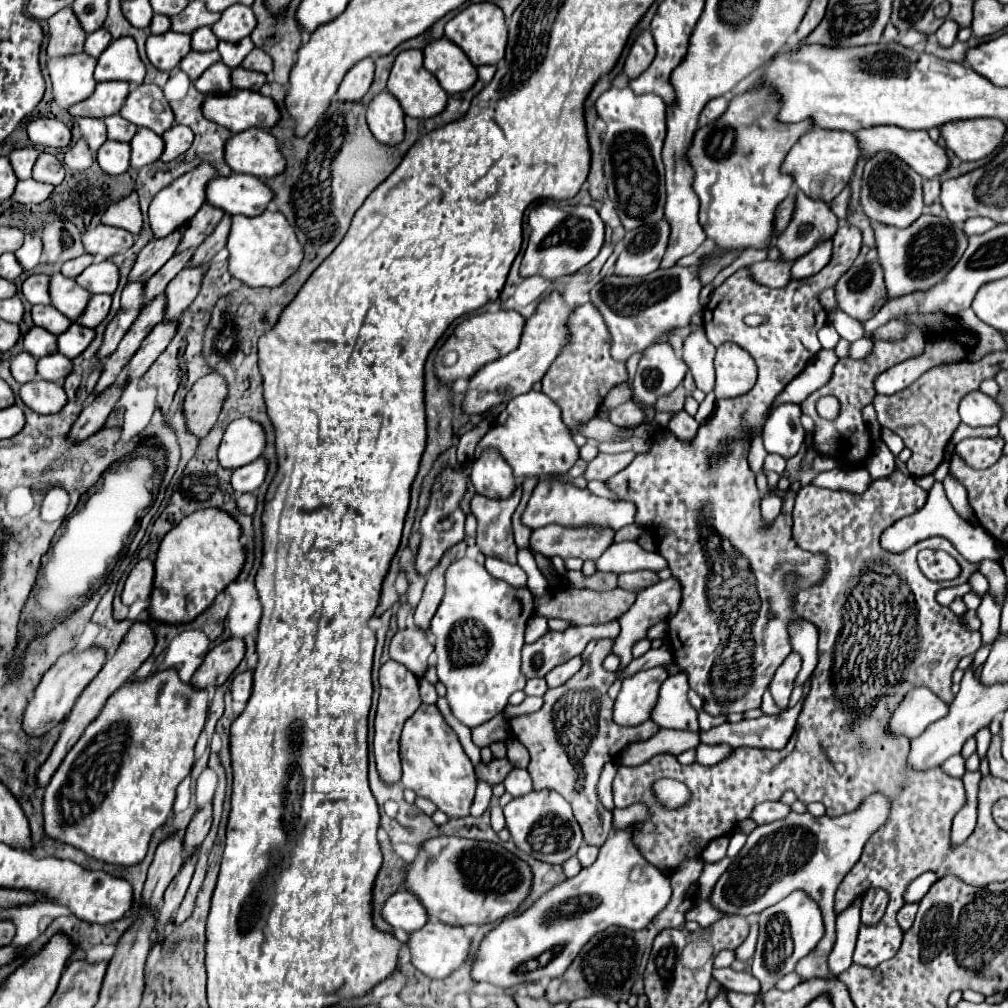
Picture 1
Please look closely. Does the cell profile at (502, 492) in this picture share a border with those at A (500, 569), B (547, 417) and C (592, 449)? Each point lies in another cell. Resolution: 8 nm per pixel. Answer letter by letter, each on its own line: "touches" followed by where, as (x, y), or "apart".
A: apart
B: touches (502, 458)
C: apart

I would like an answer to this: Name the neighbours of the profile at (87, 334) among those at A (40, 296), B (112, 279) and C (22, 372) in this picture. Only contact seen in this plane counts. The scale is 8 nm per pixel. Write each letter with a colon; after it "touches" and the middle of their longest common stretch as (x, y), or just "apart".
A: apart
B: apart
C: apart

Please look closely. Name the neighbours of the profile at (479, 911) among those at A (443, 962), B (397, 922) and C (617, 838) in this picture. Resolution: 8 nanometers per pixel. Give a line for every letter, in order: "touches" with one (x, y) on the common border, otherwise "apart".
A: touches (448, 924)
B: touches (421, 902)
C: touches (511, 914)

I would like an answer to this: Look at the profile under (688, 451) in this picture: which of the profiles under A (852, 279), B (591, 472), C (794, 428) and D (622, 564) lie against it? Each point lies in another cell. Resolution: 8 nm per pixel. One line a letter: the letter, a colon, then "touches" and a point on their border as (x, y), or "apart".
A: touches (844, 273)
B: touches (622, 469)
C: touches (765, 422)
D: touches (663, 556)

